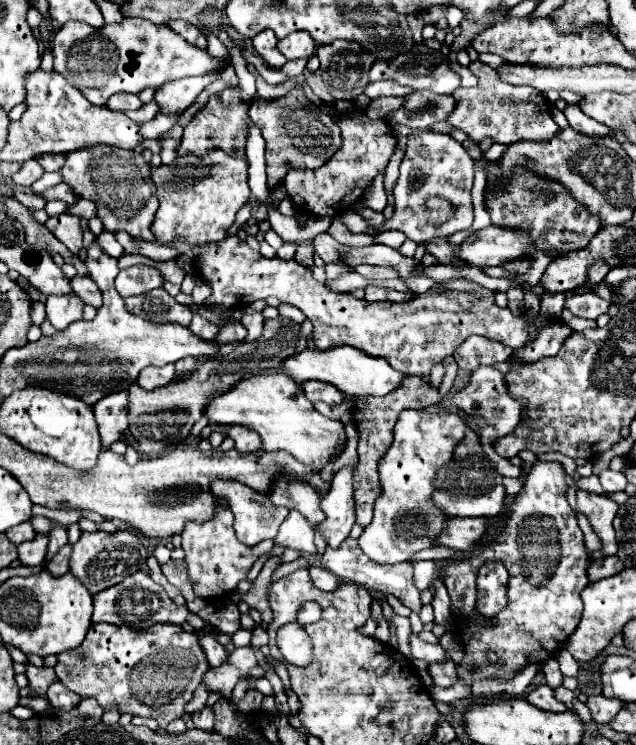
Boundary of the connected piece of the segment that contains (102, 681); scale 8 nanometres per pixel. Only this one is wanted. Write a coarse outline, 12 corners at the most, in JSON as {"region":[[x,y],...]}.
{"region":[[92,623],[58,679],[164,729],[210,669],[194,633]]}

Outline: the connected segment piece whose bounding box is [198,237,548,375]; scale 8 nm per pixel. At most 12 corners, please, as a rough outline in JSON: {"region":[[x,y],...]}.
{"region":[[238,237],[198,257],[208,305],[276,297],[338,345],[430,375],[470,335],[518,349],[526,323],[466,279],[408,303],[330,291]]}

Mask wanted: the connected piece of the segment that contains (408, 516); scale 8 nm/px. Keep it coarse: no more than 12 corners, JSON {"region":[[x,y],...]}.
{"region":[[404,411],[380,459],[382,495],[358,539],[376,563],[432,547],[446,515],[436,469],[466,425]]}

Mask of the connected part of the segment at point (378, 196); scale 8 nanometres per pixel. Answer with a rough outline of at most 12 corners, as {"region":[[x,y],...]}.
{"region":[[384,175],[374,179],[374,185],[364,193],[368,207],[382,213],[386,207]]}

